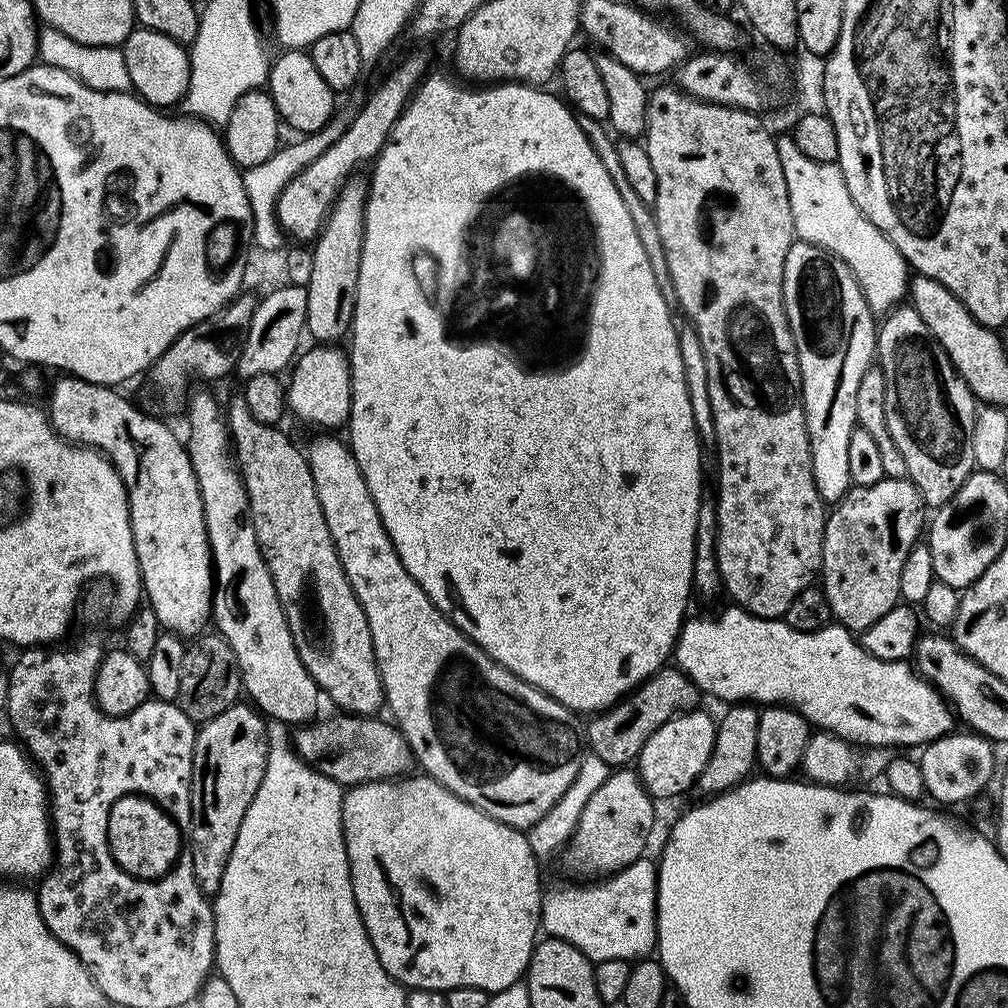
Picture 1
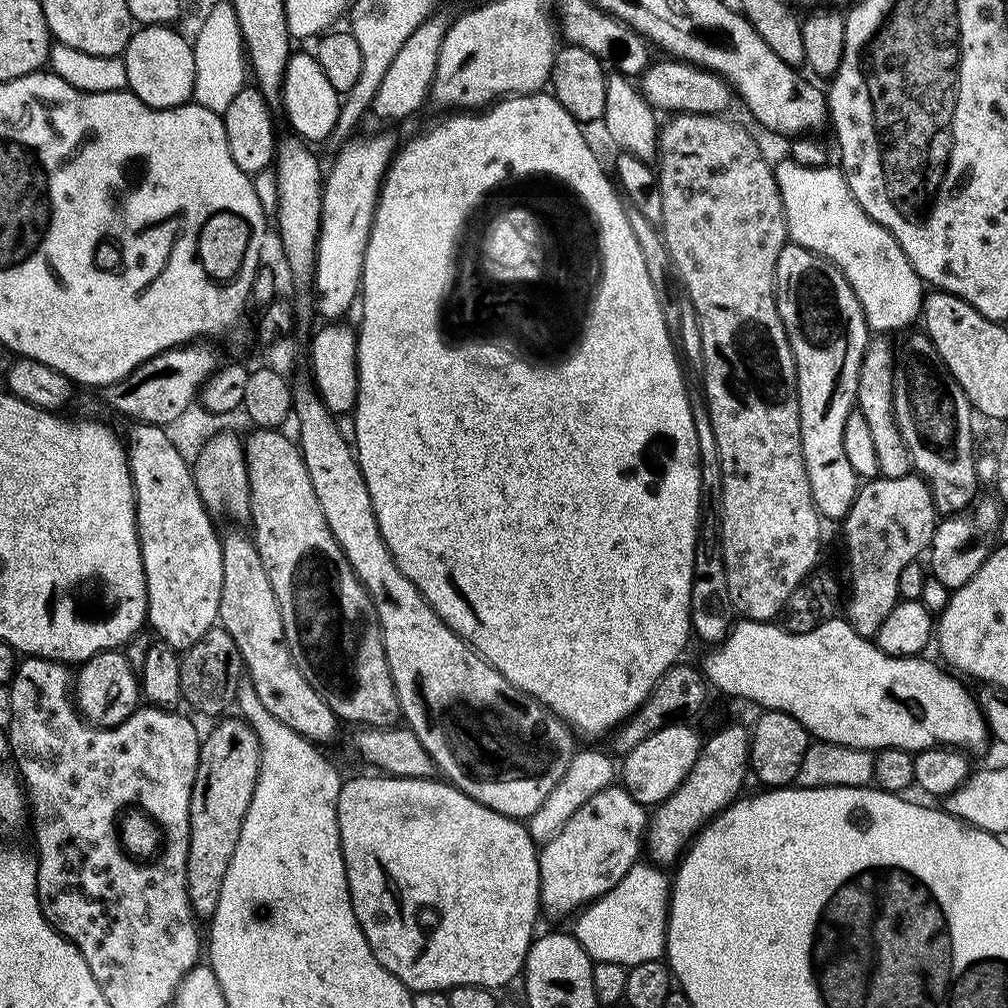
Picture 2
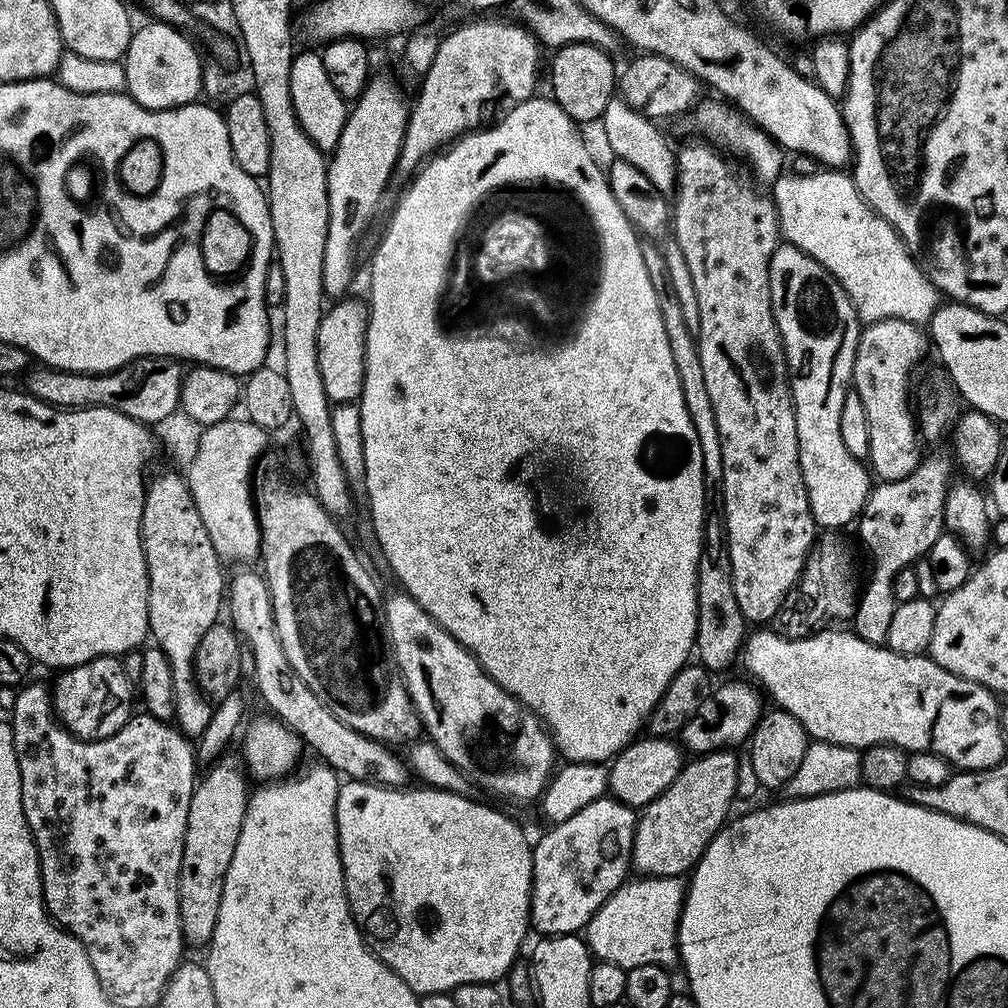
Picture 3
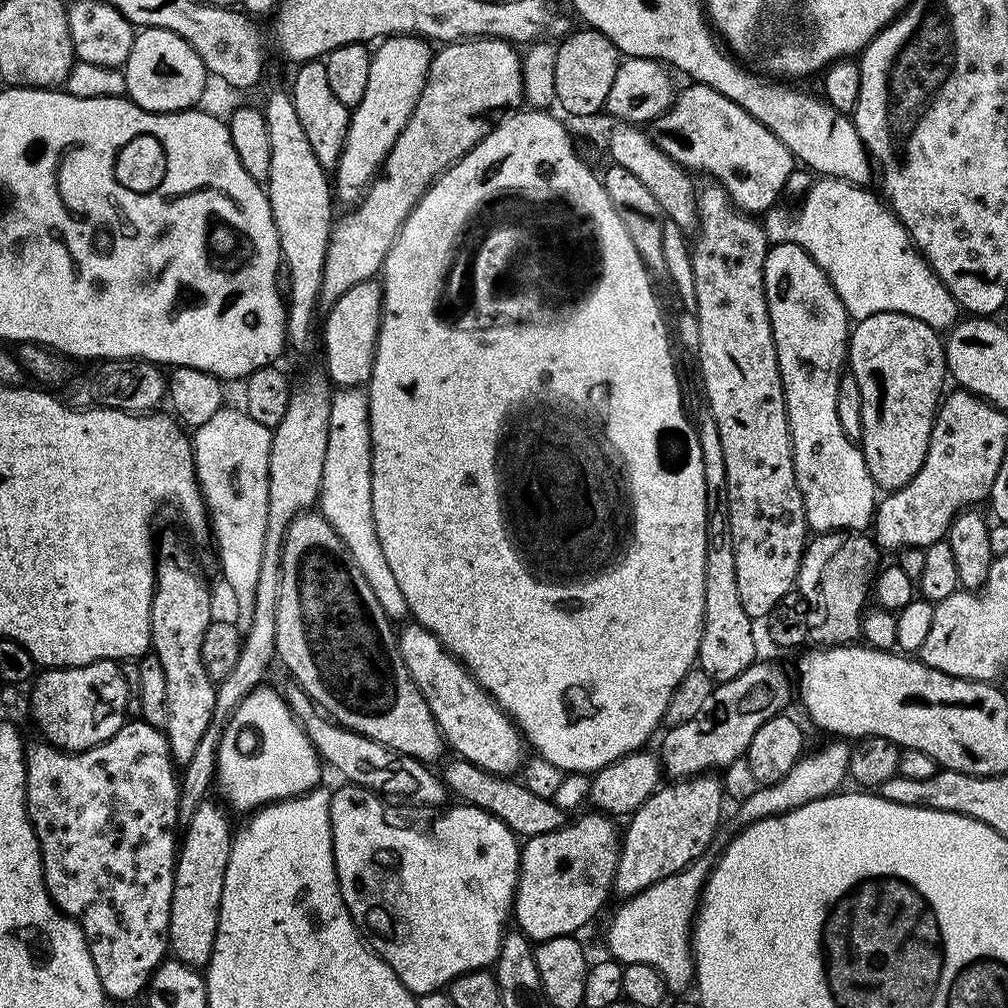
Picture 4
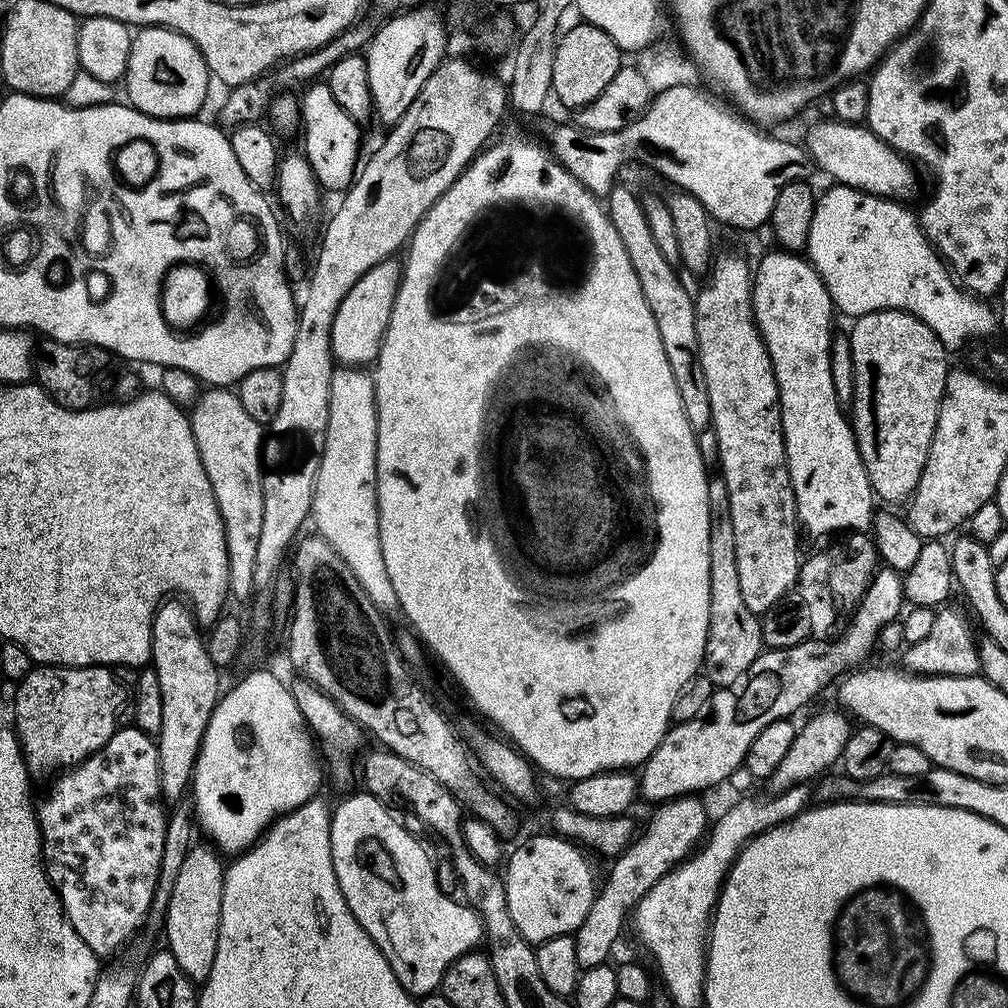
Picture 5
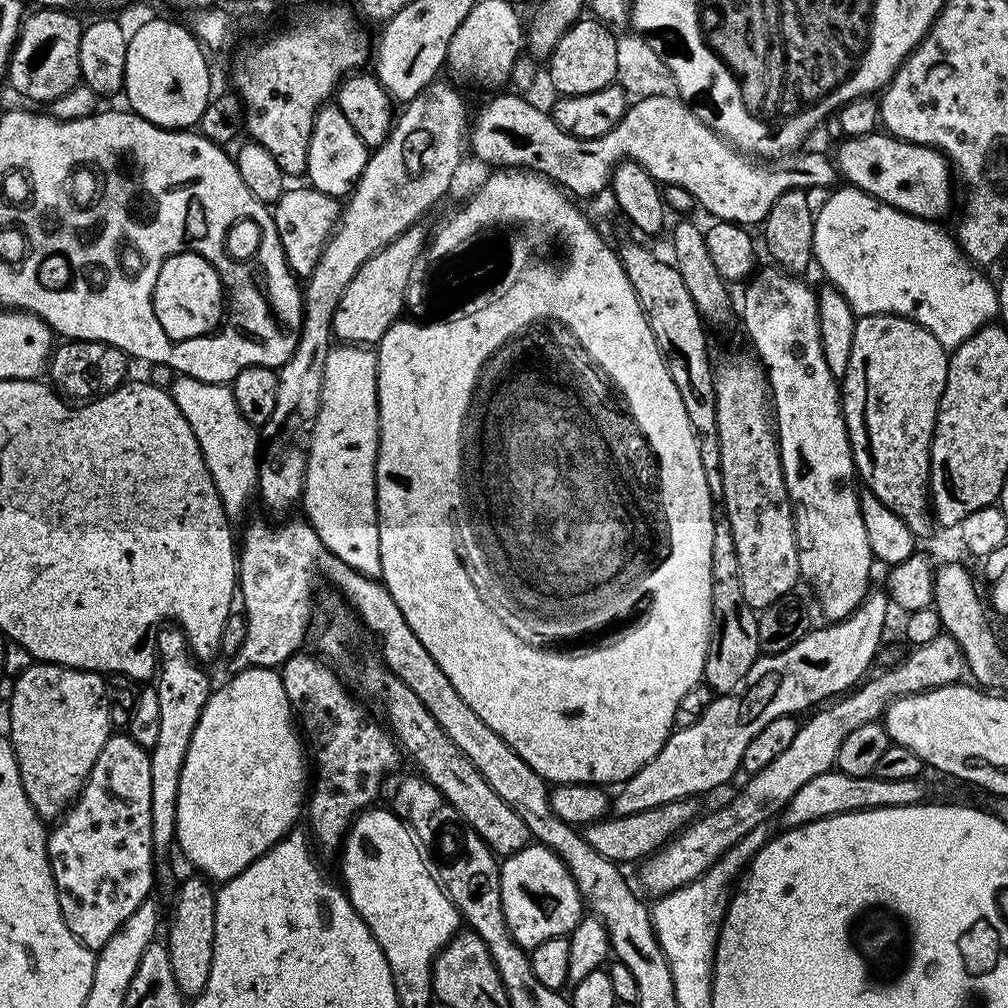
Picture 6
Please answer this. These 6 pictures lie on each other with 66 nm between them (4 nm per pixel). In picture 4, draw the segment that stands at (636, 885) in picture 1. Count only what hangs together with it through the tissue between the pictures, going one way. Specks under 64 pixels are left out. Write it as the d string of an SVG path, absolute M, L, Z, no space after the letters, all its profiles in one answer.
M701 858L678 874L670 874L636 896L627 897L608 924L608 952L621 964L649 964L662 974L669 993L684 994L694 984L692 926L713 861Z

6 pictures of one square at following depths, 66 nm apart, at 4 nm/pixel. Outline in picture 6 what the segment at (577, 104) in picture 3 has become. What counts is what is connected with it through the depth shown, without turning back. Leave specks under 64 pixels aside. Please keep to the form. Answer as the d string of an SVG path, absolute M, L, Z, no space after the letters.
M581 18L569 26L552 55L547 57L548 80L560 96L594 94L594 90L602 90L617 79L617 33L599 19L591 19Z

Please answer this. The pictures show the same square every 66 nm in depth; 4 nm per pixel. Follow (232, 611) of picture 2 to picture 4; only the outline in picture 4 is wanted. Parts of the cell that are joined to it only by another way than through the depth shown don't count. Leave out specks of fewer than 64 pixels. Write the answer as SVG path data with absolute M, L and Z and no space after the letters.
M288 682L288 685L282 688L282 695L292 713L304 727L304 733L310 738L321 761L327 767L329 764L338 775L345 776L343 779L347 783L367 788L369 792L374 792L381 798L409 796L416 804L440 804L444 799L449 799L450 793L445 788L443 779L437 773L435 776L428 769L431 767L425 761L416 760L413 756L402 754L362 734L351 732L349 728L343 728L335 720L321 714L317 705L312 703L310 697L295 682Z

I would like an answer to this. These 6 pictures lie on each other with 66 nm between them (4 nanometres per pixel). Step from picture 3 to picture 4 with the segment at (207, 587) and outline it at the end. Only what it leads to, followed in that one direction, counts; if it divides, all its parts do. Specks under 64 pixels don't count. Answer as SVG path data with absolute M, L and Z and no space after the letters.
M176 536L159 537L158 556L164 561L155 565L156 583L152 593L152 643L151 655L162 662L162 671L166 674L166 726L163 733L168 738L173 761L183 766L194 758L194 750L198 750L198 742L202 742L202 734L206 734L206 726L214 718L214 698L216 684L206 674L206 666L202 666L202 634L211 626L214 619L212 613L212 596L206 585L200 581L198 573L192 569L184 548Z

